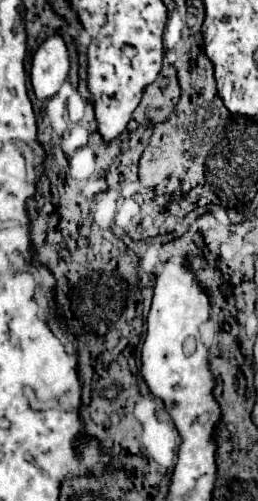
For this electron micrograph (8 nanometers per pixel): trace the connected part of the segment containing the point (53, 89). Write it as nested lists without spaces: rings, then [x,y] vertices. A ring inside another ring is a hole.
[[[59,31],[47,37],[33,55],[31,83],[37,99],[45,101],[59,93],[69,73],[69,51]]]

